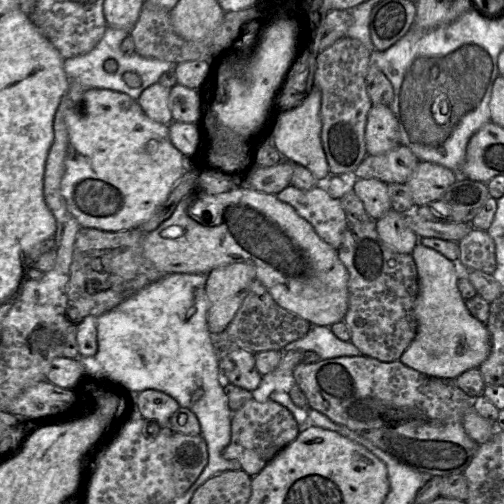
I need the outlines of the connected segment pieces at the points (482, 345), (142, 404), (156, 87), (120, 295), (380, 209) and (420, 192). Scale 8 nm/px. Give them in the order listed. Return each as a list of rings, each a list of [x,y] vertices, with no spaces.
[[[416,244],[412,252],[418,274],[419,290],[415,302],[417,331],[415,338],[404,351],[399,361],[409,368],[430,377],[453,379],[467,370],[478,368],[490,353],[490,337],[486,324],[474,318],[466,307],[458,289],[458,261],[451,261],[434,249]]]
[[[147,389],[136,396],[138,415],[146,420],[167,426],[172,415],[180,407],[168,394],[155,389]]]
[[[157,82],[147,87],[137,100],[148,117],[165,125],[173,122],[169,105],[170,90]]]
[[[79,228],[67,286],[66,316],[69,321],[77,324],[87,316],[98,317],[167,275],[144,256],[145,235],[140,228],[118,232]]]
[[[359,178],[354,181],[353,191],[363,202],[364,208],[373,220],[379,220],[391,209],[388,184],[376,178]]]
[[[420,161],[407,182],[416,206],[439,200],[457,180],[450,169],[436,163]]]

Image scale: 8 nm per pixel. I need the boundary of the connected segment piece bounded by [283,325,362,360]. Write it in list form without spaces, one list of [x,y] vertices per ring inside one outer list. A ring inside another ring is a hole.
[[[312,325],[304,337],[290,342],[283,348],[283,352],[293,350],[313,351],[317,353],[322,360],[362,355],[353,343],[337,338],[330,327],[316,325]]]

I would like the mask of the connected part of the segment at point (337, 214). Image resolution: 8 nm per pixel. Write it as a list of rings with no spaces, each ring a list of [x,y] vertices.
[[[326,180],[317,181],[319,185],[310,190],[302,190],[290,184],[276,197],[290,204],[313,226],[322,240],[338,250],[343,234],[349,228],[346,214],[340,200],[333,198],[324,187]]]

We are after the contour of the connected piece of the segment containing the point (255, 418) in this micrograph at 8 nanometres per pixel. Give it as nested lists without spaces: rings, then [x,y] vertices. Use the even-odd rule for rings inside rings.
[[[252,398],[232,413],[231,441],[223,457],[239,462],[241,470],[254,477],[298,434],[298,423],[287,408],[271,400],[260,402]]]

